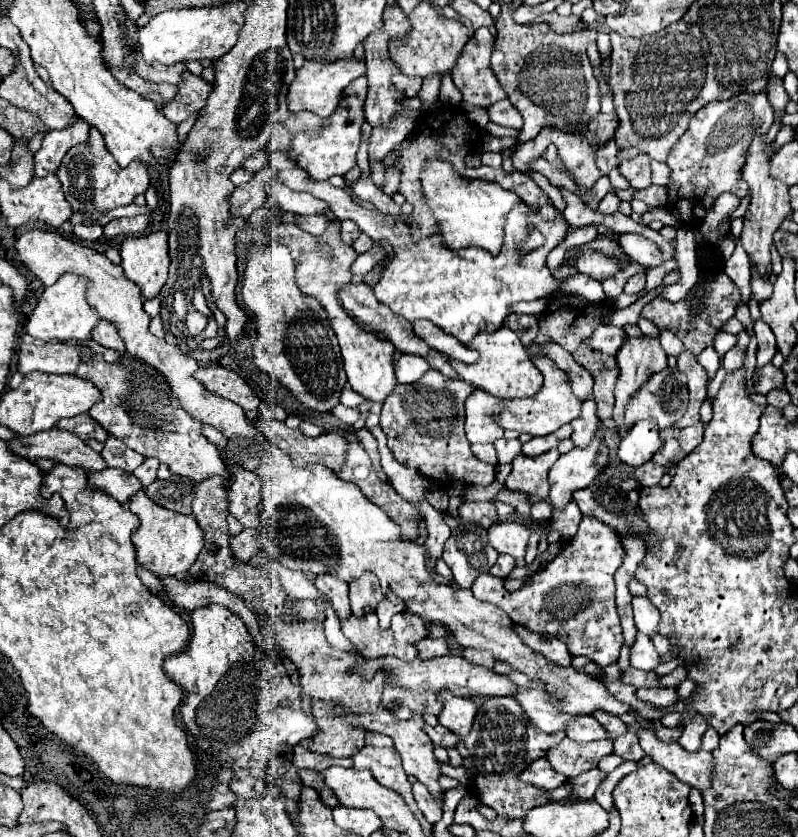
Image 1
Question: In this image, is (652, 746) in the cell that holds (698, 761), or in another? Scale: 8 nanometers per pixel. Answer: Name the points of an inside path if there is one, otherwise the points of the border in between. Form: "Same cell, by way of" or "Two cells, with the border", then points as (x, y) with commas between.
Same cell, by way of (671, 765)

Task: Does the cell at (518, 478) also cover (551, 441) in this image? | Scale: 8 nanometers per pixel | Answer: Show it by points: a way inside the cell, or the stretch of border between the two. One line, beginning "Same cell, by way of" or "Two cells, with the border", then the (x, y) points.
Two cells, with the border (521, 453), (524, 454), (524, 456), (536, 457), (541, 456), (542, 454), (544, 454), (544, 452), (549, 452), (550, 450), (557, 448)

